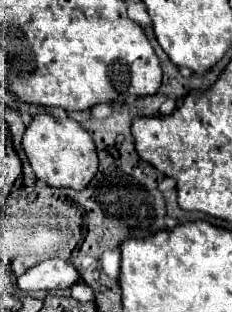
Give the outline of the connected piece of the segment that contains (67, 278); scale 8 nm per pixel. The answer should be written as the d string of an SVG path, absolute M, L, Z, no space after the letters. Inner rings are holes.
M47 259L23 275L17 277L17 287L21 291L53 291L53 289L69 289L79 283L77 269L61 259Z

